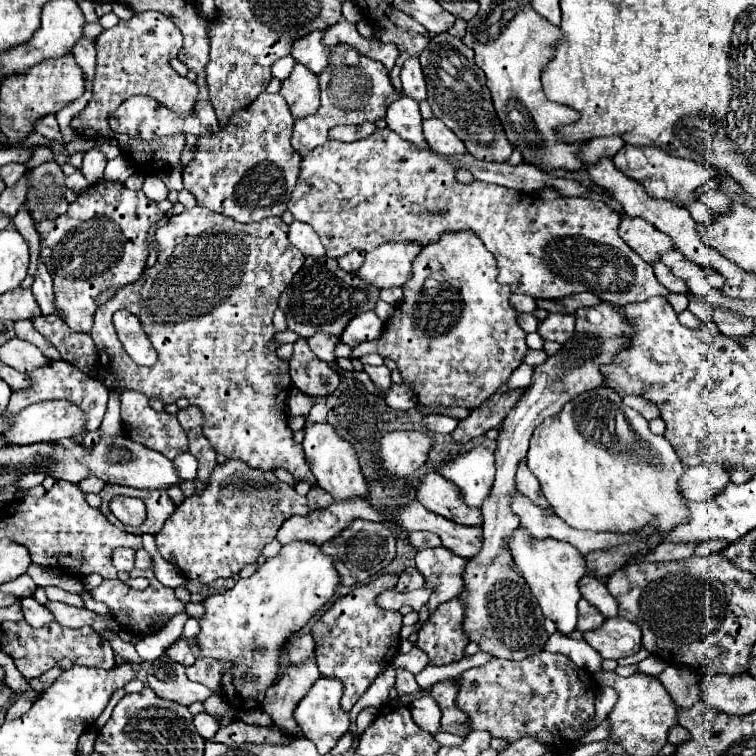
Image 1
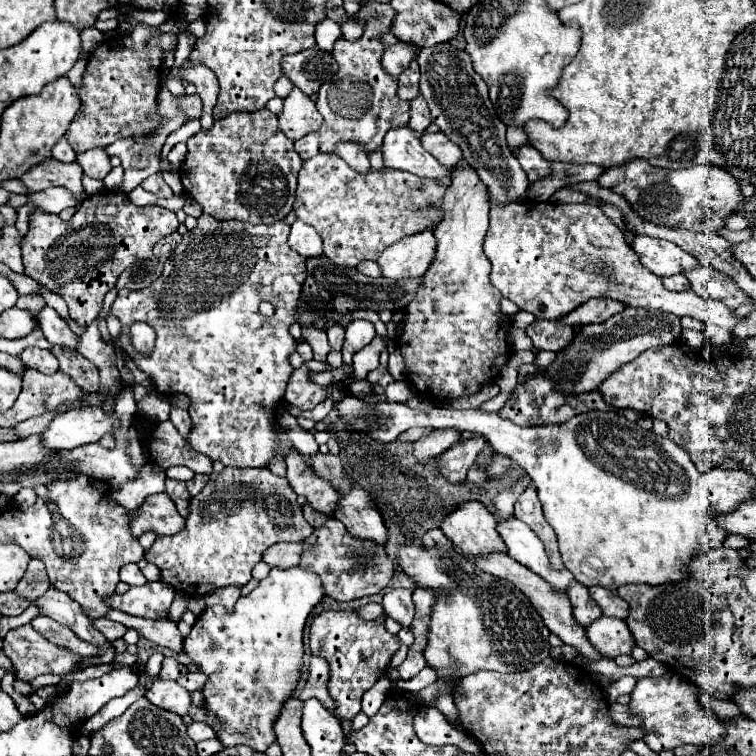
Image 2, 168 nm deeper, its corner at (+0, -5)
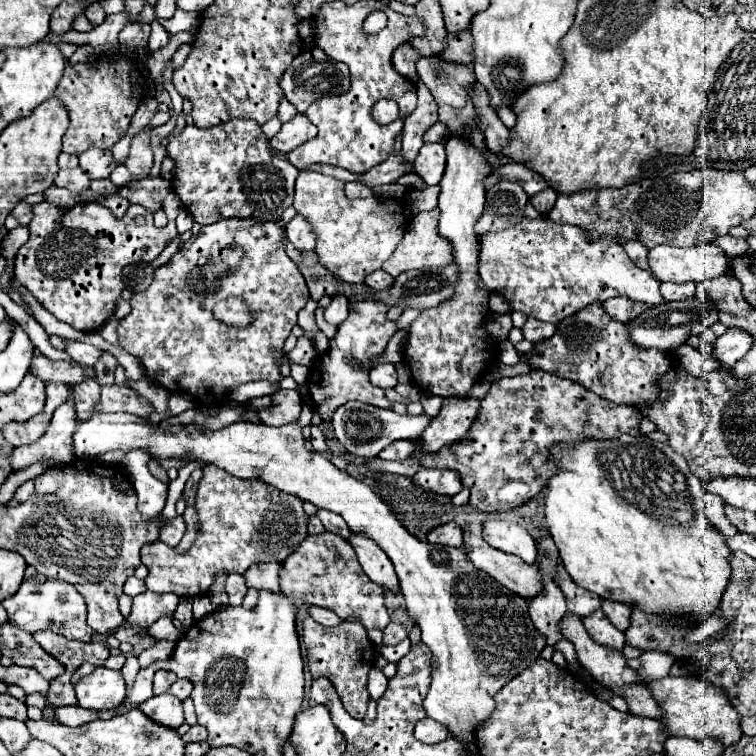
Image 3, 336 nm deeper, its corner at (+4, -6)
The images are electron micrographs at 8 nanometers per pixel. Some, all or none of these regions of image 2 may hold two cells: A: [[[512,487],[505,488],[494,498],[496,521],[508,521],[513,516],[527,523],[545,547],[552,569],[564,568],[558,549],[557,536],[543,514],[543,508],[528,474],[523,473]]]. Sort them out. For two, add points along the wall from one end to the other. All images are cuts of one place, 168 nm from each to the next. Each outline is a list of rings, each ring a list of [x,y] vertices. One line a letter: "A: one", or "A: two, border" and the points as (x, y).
A: two, border (530, 485), (514, 502), (514, 515)

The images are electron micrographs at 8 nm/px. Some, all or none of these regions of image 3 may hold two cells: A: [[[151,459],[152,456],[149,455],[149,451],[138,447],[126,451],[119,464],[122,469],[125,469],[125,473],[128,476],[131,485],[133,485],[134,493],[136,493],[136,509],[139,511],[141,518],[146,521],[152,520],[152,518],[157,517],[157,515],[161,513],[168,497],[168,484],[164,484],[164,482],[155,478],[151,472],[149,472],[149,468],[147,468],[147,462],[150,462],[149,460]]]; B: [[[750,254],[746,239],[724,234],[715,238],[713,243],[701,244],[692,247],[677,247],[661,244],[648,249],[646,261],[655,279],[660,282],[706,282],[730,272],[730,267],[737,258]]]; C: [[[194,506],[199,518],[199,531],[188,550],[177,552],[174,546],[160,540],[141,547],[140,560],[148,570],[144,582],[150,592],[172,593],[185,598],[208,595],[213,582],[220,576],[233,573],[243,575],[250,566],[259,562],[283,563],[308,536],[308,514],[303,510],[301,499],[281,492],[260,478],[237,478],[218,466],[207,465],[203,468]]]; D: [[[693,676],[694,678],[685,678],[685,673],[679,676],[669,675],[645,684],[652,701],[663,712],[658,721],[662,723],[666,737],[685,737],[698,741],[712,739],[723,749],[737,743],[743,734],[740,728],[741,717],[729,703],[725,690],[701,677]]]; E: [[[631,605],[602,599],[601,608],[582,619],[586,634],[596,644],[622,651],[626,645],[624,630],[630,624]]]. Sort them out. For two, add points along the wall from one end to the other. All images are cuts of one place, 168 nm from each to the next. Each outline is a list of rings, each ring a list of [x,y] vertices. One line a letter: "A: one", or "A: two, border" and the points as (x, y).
A: one
B: two, border (711, 243), (721, 250), (729, 267)
C: one
D: one
E: two, border (600, 608), (604, 615), (623, 631)

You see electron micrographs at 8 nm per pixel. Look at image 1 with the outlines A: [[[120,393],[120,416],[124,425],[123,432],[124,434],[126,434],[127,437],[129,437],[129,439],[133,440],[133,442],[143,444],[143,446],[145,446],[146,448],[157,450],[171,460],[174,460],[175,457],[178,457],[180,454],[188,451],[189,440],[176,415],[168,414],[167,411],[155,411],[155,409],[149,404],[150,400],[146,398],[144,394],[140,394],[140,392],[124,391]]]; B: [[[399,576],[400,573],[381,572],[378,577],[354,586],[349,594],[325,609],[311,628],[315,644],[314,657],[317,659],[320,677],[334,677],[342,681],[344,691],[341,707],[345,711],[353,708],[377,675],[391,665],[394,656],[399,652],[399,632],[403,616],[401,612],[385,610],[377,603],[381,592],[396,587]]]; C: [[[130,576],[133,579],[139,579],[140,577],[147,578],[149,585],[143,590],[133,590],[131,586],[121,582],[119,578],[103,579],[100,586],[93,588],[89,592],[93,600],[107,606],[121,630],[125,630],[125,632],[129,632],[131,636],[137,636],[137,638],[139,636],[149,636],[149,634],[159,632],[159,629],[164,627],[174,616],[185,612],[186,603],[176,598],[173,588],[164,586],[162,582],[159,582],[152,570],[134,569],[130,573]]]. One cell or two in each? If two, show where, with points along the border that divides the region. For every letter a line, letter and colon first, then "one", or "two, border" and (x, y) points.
A: one
B: one
C: one

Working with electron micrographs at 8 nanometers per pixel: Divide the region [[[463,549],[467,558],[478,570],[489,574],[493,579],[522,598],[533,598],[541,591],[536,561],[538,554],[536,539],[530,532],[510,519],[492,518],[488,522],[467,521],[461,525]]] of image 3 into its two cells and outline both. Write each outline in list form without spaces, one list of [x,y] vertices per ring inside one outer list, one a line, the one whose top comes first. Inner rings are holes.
[[[492,518],[483,523],[483,539],[496,550],[517,555],[526,564],[536,564],[536,539],[510,519]]]
[[[467,521],[461,525],[463,535],[463,549],[466,552],[467,558],[471,560],[478,570],[482,570],[489,574],[493,579],[508,588],[517,596],[522,598],[533,598],[541,591],[542,585],[539,584],[539,575],[537,564],[526,564],[522,562],[517,555],[496,550],[483,539],[483,523],[481,521]]]

